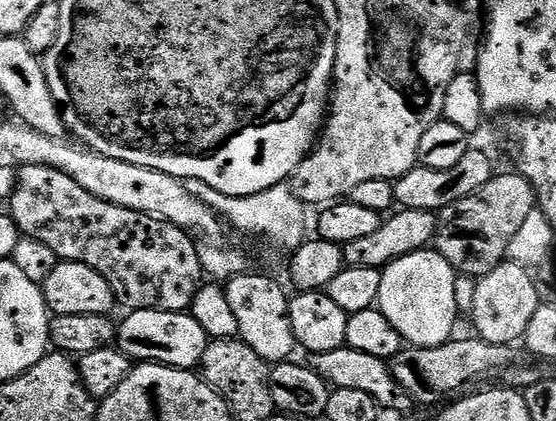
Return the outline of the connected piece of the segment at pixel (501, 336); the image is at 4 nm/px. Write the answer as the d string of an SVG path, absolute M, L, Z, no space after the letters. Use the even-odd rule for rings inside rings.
M503 263L497 265L491 273L485 273L483 277L476 281L476 299L472 299L472 311L468 315L469 320L474 320L473 332L481 337L483 341L493 345L513 346L514 341L521 342L528 331L528 323L532 323L532 315L536 315L540 304L537 297L537 280L532 275L531 270L525 265L513 263Z

